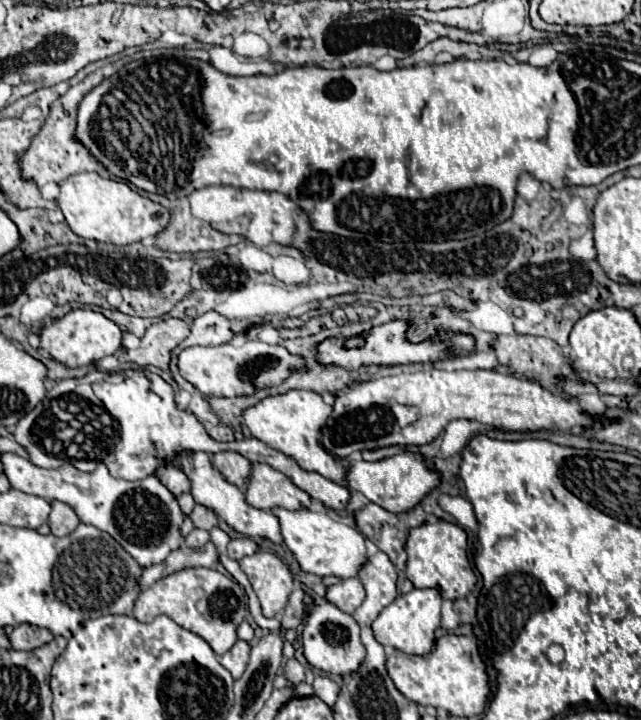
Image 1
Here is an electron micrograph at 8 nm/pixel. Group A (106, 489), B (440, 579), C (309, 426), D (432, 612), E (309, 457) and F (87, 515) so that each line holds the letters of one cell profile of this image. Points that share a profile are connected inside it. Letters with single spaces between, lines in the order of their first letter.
A F
B
C E
D

